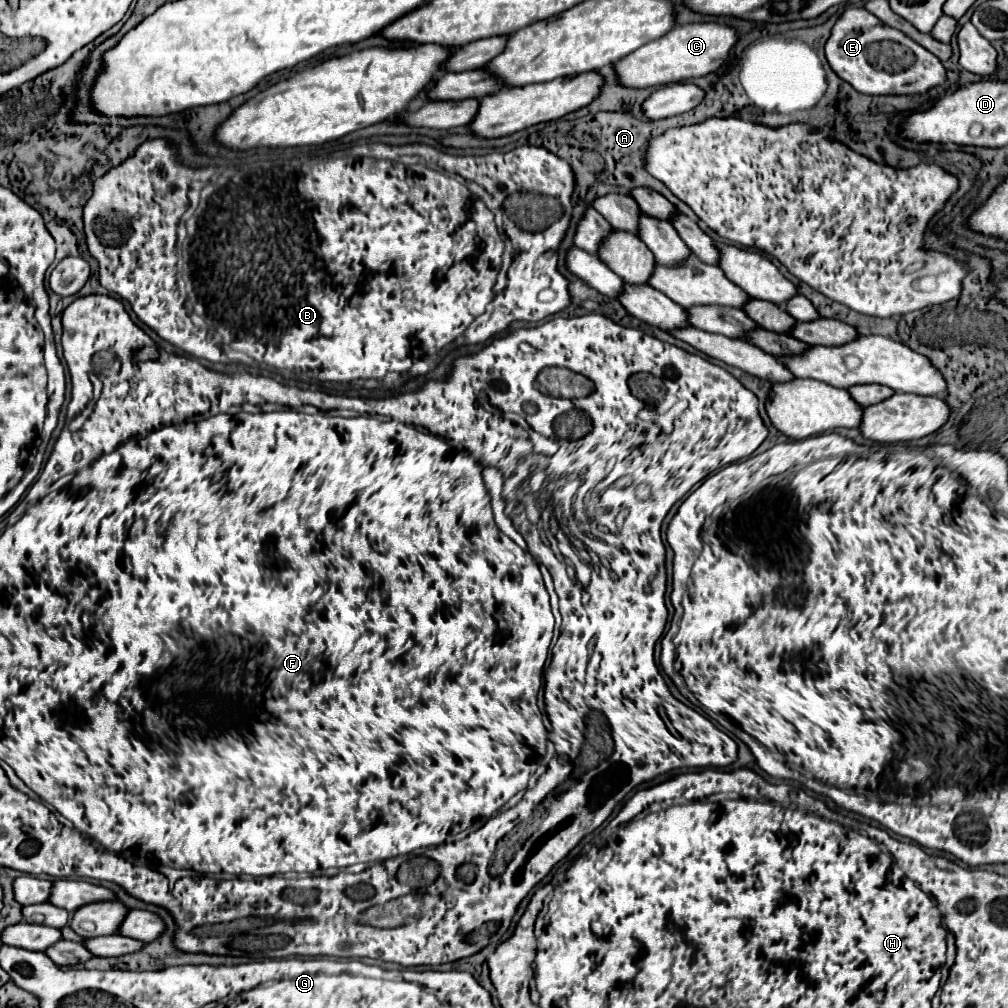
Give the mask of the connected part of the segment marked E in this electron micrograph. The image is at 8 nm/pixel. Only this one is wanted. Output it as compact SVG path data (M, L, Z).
M846 8L836 20L824 46L830 68L854 90L870 96L882 94L924 94L946 78L942 62L926 48L904 36L900 30L886 28L864 8Z

